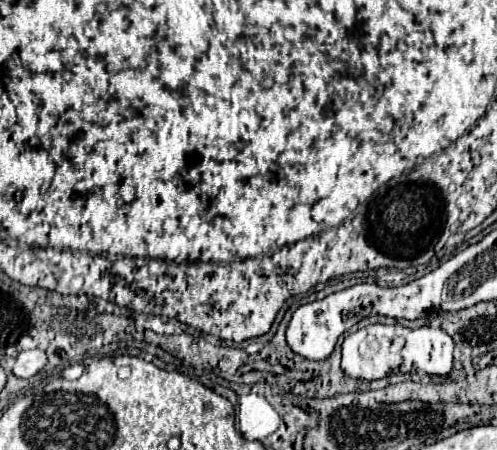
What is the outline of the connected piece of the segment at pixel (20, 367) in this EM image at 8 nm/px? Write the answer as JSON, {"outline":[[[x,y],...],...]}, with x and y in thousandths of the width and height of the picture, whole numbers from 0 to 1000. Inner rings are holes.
{"outline":[[[50,778],[34,791],[26,831],[38,840],[70,836],[95,809],[95,787],[87,778]]]}

